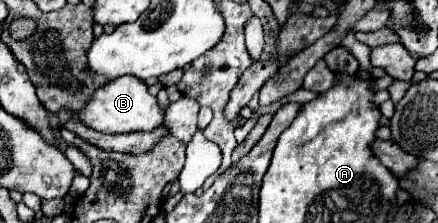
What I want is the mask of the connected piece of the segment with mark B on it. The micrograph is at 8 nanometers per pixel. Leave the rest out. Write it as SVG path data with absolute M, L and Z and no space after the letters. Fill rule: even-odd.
M125 76L125 78L111 80L107 82L107 86L99 88L93 94L93 102L89 102L77 114L87 126L103 134L129 134L129 132L151 132L157 126L161 126L165 118L165 108L159 106L153 94L149 94L149 88L145 82L133 76Z

